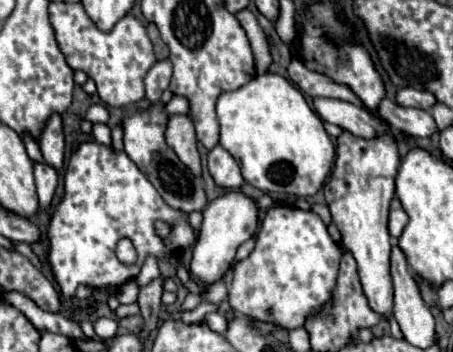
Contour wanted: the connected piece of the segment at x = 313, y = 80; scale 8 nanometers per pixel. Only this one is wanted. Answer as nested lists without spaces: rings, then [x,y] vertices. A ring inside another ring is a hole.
[[[292,59],[288,73],[290,73],[290,79],[310,97],[332,97],[332,99],[340,99],[340,101],[348,101],[348,103],[356,103],[358,107],[364,107],[364,103],[360,103],[360,99],[352,95],[350,87],[344,87],[344,83],[332,83],[332,79],[328,79],[326,75],[320,75],[318,71],[308,69],[298,59]]]

